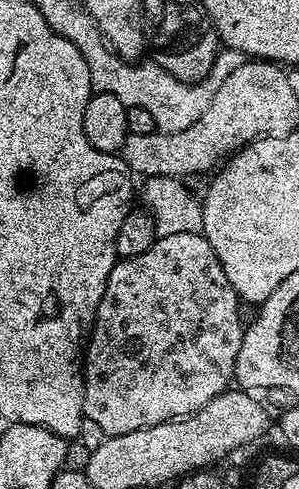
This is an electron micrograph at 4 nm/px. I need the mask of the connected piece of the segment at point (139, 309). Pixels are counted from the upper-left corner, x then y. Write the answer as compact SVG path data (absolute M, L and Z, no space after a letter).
M172 233L155 238L154 244L140 257L128 257L119 259L114 264L112 273L108 277L108 285L104 289L104 297L100 301L98 311L94 314L94 326L89 328L88 342L84 347L84 405L82 414L87 420L90 419L103 432L103 436L123 435L132 433L136 429L151 427L157 423L169 423L172 419L181 419L187 415L198 411L212 397L216 397L221 391L227 390L234 379L234 366L236 365L236 353L240 353L242 344L242 332L244 330L244 319L238 312L240 300L238 294L228 285L228 277L224 277L224 269L212 249L208 245L205 235L201 233Z

